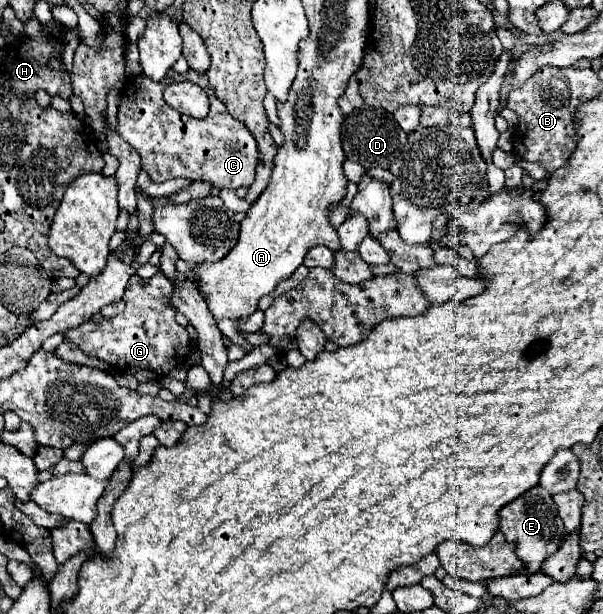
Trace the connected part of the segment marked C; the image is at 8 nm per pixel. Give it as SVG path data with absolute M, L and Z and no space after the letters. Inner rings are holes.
M188 70L186 74L170 72L166 76L166 80L162 80L162 84L154 84L152 80L146 80L146 76L130 78L122 90L122 100L120 100L120 108L118 108L118 132L142 156L142 168L148 172L152 182L166 182L170 178L190 178L190 180L210 182L218 188L234 188L234 190L238 186L250 186L254 182L254 168L256 168L256 160L258 160L258 148L256 148L254 136L250 136L250 132L244 124L238 124L238 120L234 120L226 112L226 106L222 104L222 100L216 98L214 90L210 88L208 78L198 76L194 70ZM182 80L198 84L208 94L210 112L206 118L196 120L192 116L184 116L184 114L172 110L164 102L164 98L162 98L164 88L172 82L182 82Z

